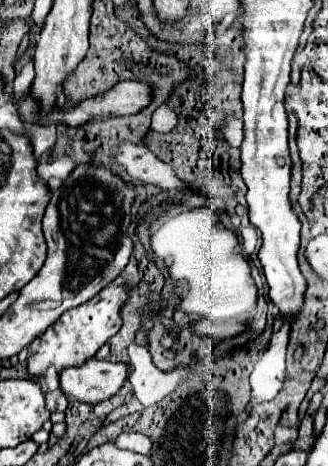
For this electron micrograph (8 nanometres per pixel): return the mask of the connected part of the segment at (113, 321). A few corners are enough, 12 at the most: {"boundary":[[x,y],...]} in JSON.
{"boundary":[[111,283],[29,345],[29,375],[81,367],[121,325]]}

